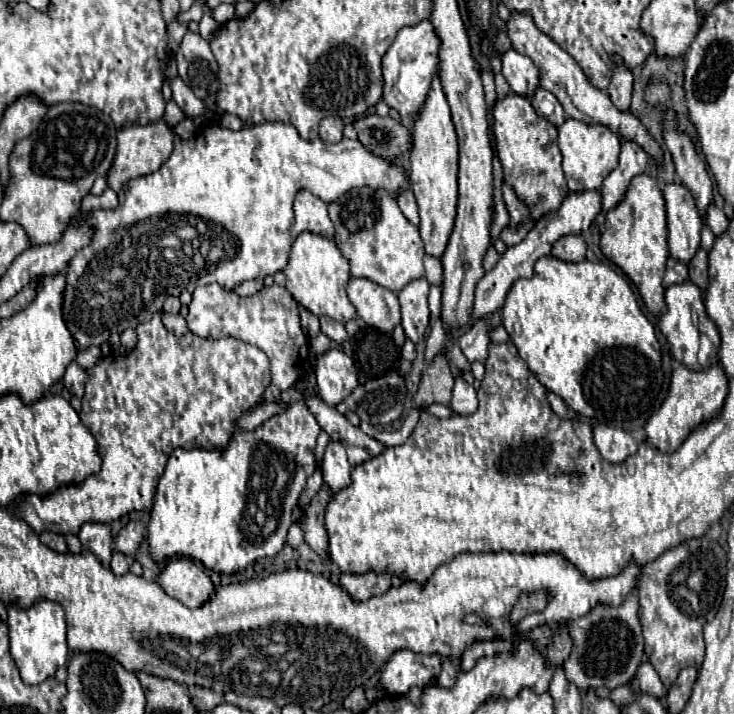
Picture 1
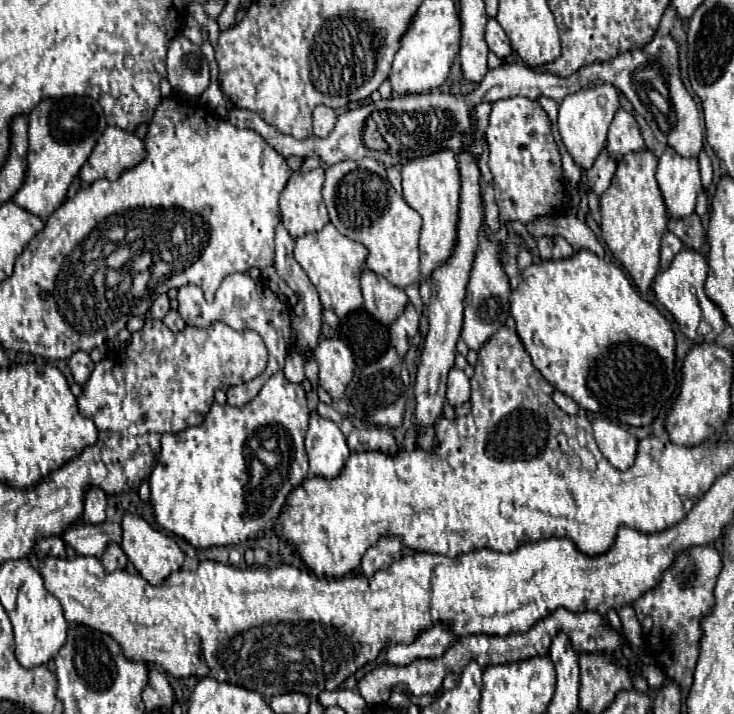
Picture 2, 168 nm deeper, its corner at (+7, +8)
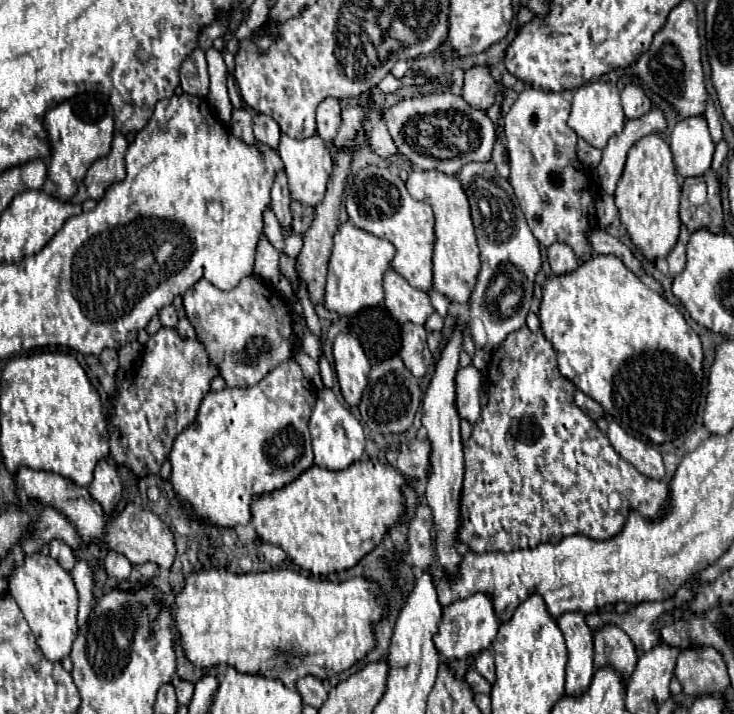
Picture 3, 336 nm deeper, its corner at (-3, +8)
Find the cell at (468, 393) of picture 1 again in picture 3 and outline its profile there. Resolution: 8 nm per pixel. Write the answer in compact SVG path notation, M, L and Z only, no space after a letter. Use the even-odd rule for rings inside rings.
M474 365L460 367L456 373L456 409L460 419L470 421L472 425L480 421L480 387L482 371Z

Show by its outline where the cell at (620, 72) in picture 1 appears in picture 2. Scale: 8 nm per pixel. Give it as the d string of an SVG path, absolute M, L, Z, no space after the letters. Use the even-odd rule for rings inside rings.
M612 85L576 91L560 103L558 131L560 131L566 151L570 153L570 157L574 159L574 163L580 169L592 167L592 163L596 161L596 155L600 155L600 151L606 147L608 127L610 127L618 109L620 109L620 99L618 99L616 87L612 87Z

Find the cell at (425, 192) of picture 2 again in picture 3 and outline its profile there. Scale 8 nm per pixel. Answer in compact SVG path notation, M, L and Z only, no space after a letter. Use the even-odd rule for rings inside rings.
M412 171L406 181L408 193L428 203L436 217L436 247L434 247L434 289L454 303L468 303L480 267L480 251L476 243L470 207L458 177L438 171Z

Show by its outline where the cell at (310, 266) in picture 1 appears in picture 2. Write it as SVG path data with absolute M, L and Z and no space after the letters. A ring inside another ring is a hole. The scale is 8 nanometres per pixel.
M328 223L324 229L316 233L304 233L294 241L294 255L300 267L306 271L308 279L316 287L320 301L324 309L332 309L340 319L346 317L348 313L360 309L362 305L362 293L360 293L360 271L364 265L364 259L368 255L366 247L350 241L346 235L338 233L338 229Z

